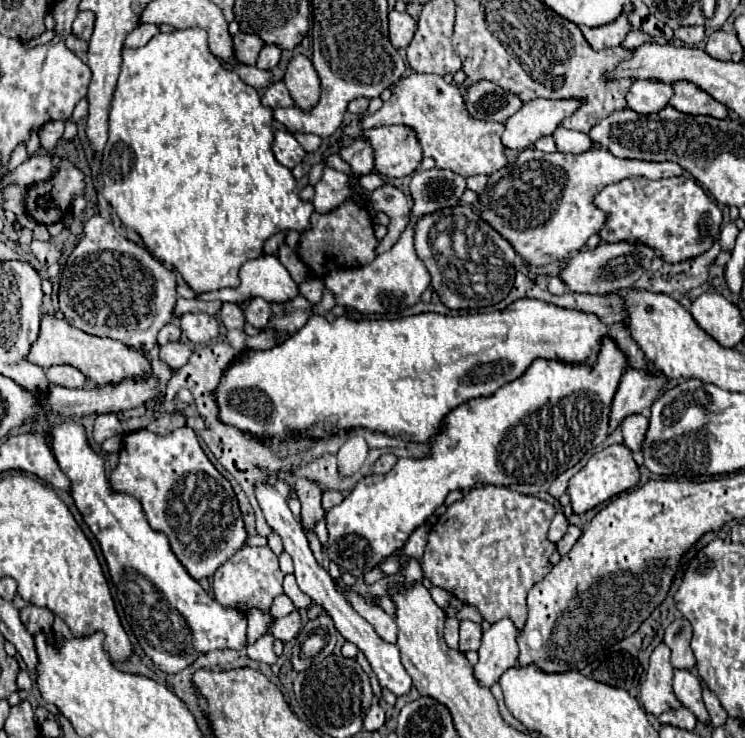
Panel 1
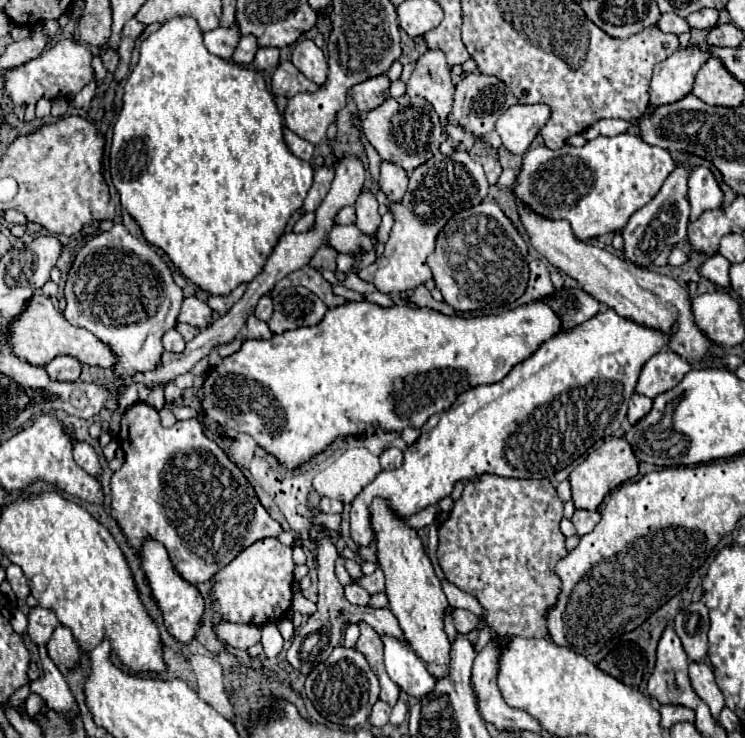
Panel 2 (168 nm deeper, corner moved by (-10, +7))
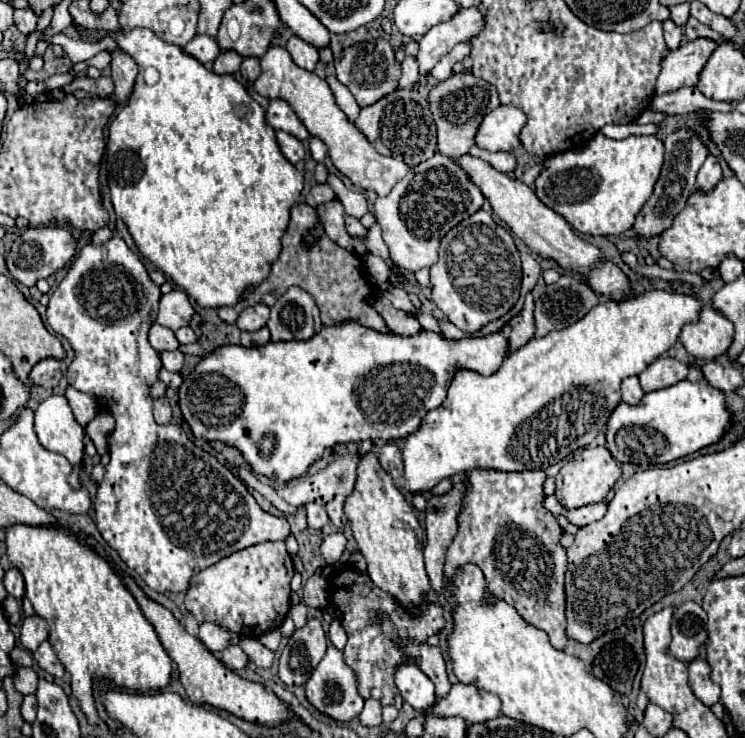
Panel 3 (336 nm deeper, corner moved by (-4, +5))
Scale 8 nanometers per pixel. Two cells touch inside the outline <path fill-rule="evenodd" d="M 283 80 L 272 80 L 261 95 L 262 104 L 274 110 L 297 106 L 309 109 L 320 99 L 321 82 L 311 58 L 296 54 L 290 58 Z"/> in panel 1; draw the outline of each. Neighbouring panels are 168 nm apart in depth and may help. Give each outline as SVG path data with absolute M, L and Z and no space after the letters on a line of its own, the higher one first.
M304 54L292 56L283 78L295 106L300 109L309 109L318 103L321 82L311 58L307 58Z
M272 80L269 86L263 91L261 95L262 104L267 108L274 110L276 108L288 108L289 106L295 106L292 96L288 87L283 80Z

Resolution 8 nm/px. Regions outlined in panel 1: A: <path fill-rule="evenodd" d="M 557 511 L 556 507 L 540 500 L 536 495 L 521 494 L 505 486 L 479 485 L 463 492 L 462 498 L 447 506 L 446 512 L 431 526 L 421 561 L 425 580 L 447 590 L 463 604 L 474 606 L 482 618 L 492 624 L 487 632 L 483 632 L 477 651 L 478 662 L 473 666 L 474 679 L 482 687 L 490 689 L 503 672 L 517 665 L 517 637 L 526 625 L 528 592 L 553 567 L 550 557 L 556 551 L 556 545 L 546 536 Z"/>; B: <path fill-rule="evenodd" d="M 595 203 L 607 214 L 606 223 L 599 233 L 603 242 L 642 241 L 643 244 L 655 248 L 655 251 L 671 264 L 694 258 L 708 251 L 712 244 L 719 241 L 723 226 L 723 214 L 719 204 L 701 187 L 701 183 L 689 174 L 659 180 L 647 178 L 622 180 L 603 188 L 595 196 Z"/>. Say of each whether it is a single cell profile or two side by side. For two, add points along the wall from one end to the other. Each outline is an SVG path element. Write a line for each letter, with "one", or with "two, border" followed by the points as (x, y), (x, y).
A: two, border (492, 624), (505, 617), (513, 623), (513, 626), (518, 631)
B: one

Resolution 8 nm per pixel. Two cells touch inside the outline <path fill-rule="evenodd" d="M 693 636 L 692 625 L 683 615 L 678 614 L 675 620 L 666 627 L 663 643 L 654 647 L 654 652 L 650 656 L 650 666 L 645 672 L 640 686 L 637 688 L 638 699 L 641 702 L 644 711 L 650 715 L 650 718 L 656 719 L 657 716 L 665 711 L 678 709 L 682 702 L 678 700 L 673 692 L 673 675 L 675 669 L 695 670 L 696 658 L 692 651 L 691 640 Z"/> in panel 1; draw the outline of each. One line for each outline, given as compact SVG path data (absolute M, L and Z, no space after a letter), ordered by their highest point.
M678 614L675 620L666 627L663 644L671 650L673 668L695 670L696 658L691 647L692 636L692 625L681 614Z
M660 643L653 651L649 660L650 666L637 688L637 692L640 691L637 696L644 711L650 715L650 718L656 719L665 711L678 709L682 702L673 692L675 668L671 664L670 648Z

